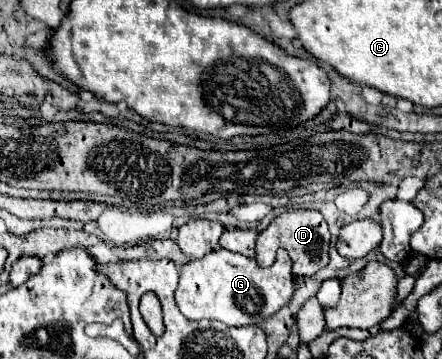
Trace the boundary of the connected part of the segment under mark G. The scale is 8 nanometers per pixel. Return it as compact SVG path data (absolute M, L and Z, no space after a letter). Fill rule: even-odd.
M218 248L208 258L192 260L180 270L176 304L188 320L220 320L226 326L260 324L286 306L294 294L296 278L292 274L292 258L280 250L270 268L260 268L256 260L236 252Z

